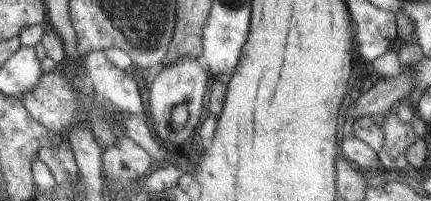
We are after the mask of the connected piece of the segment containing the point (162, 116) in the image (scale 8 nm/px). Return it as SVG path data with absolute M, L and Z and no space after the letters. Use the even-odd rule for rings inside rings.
M181 58L167 67L163 67L150 73L149 79L149 115L155 128L155 134L164 143L165 147L171 145L181 145L187 137L193 135L195 127L199 125L203 111L205 111L205 91L207 91L207 79L209 75L197 61L199 58ZM177 105L187 105L189 118L185 125L173 124L171 111Z

